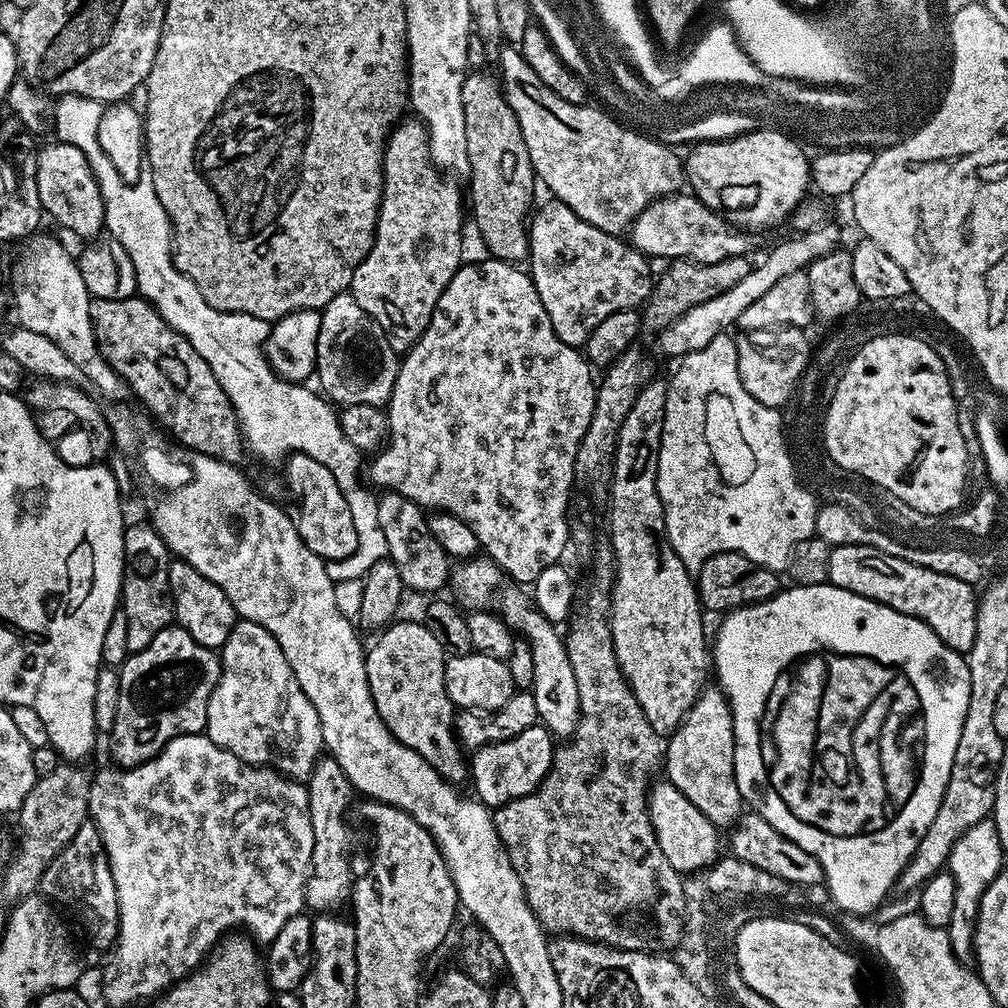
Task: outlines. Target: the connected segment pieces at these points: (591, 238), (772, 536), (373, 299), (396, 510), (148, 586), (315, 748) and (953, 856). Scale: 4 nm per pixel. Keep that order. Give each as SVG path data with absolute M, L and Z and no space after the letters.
M555 198L548 199L549 201L544 203L536 213L533 213L531 220L529 221L529 259L528 259L528 272L532 277L532 281L535 284L535 289L538 290L539 300L546 308L547 317L550 318L551 326L554 328L554 332L558 334L558 338L561 338L562 342L566 342L567 345L572 347L583 347L585 341L588 340L590 334L594 328L598 326L599 322L608 318L611 314L617 313L618 310L636 308L647 300L649 294L652 292L652 286L654 283L654 274L652 276L650 268L648 266L649 261L643 253L637 252L629 243L624 243L621 237L618 237L615 233L609 233L598 229L598 227L590 226L584 219L578 218L576 214L565 203Z
M719 338L707 343L700 350L683 357L675 365L676 373L668 380L668 393L666 394L666 410L664 411L664 421L662 422L662 438L660 439L660 449L658 450L658 474L656 475L656 485L660 501L664 507L664 529L668 531L668 543L682 558L682 562L690 570L698 570L704 565L705 560L709 560L714 554L719 552L737 552L746 558L750 558L755 564L760 564L763 568L777 574L783 573L788 567L788 555L798 546L798 542L808 540L816 531L816 510L818 500L812 492L808 493L802 485L796 481L796 468L793 453L790 451L789 441L784 441L786 428L780 425L780 412L774 408L767 408L762 402L756 401L746 392L746 387L742 386L739 380L738 354L736 353L735 339Z
M419 119L401 120L384 145L384 181L376 219L376 237L372 249L354 270L350 289L358 306L362 306L364 313L380 329L384 343L393 353L403 354L418 342L434 314L438 298L465 259L460 231L464 228L464 220L466 224L466 200L461 187L459 190L456 184L455 179L442 178L440 169L432 163L432 156L428 153L428 131Z
M385 491L379 495L377 506L378 523L380 523L380 528L386 538L387 555L399 568L403 585L409 591L412 589L418 592L432 592L428 594L437 593L434 591L440 589L445 583L446 585L449 583L452 564L449 564L451 563L450 558L447 552L442 550L441 544L430 535L423 509L412 500L406 499L404 495L390 491Z
M129 523L124 530L124 577L120 587L120 608L126 614L126 650L129 654L146 650L150 642L154 642L154 637L163 628L169 627L173 623L172 615L172 591L168 581L168 566L170 563L170 553L166 542L157 534L151 523L144 524Z
M237 619L230 636L218 649L218 655L220 677L206 706L206 734L214 743L222 746L222 750L230 750L230 754L242 762L273 768L289 780L307 781L322 756L322 726L318 710L314 710L310 698L306 698L302 686L298 686L294 670L290 670L290 662L286 662L286 654L282 654L282 646L278 646L274 634L258 626L258 622Z
M990 818L970 826L970 830L966 830L966 834L962 834L962 838L958 838L958 842L954 842L950 850L946 871L953 876L956 889L954 890L952 920L947 924L946 931L949 934L949 942L952 944L952 953L960 962L966 961L967 956L969 959L973 955L976 915L980 909L980 899L990 886L990 882L994 882L1000 869L1005 867L1004 856L1006 856L1006 850L998 838L996 823Z

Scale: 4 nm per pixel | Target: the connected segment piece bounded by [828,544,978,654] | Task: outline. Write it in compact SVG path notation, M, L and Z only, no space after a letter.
M859 544L858 546L835 546L832 548L828 584L831 587L846 590L853 596L870 598L874 604L885 604L888 609L901 612L906 618L920 620L927 628L934 630L939 643L945 644L953 652L966 654L974 646L978 596L973 585L958 582L958 578L950 578L950 574L938 574L934 570L914 566L914 562L894 558L872 544Z

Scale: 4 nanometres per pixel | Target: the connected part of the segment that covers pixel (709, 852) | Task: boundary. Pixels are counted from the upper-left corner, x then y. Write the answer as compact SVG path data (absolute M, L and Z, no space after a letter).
M656 782L651 785L648 817L658 838L658 846L662 854L666 854L666 862L670 862L676 872L703 873L721 855L720 840L716 837L719 836L718 830L712 825L710 818L706 818L706 814L702 814L702 810L698 810L698 806L694 806L694 802L690 802L690 798L686 798L686 794L682 794L672 784Z

